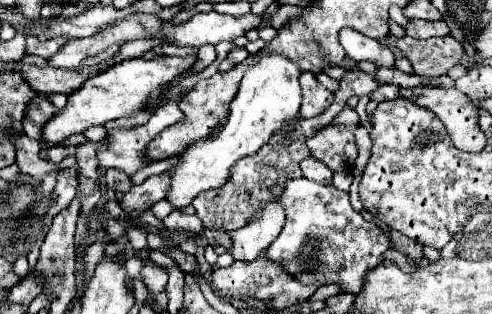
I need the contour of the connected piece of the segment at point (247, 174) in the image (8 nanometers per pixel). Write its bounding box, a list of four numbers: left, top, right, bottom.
[192,68,378,232]

